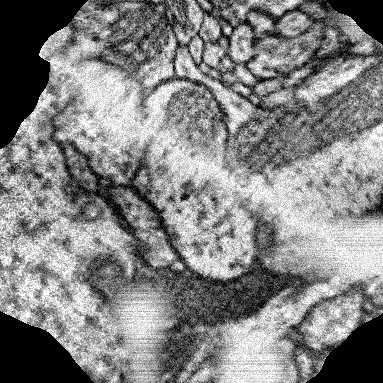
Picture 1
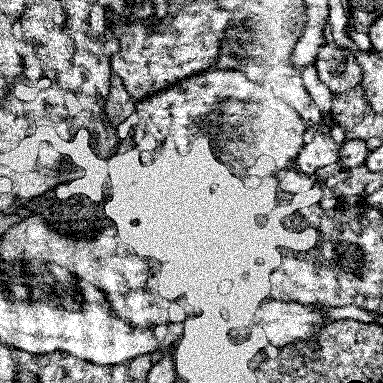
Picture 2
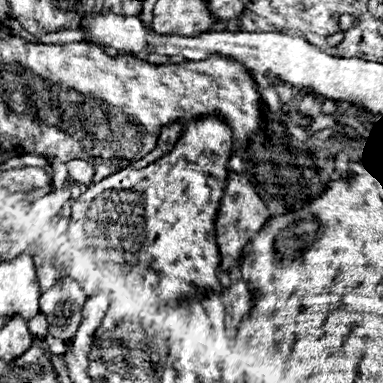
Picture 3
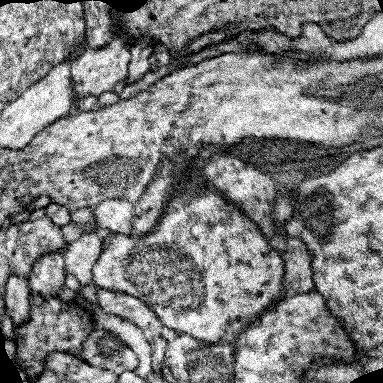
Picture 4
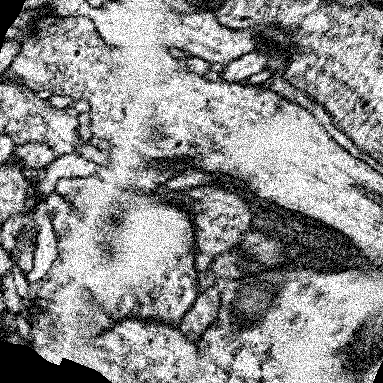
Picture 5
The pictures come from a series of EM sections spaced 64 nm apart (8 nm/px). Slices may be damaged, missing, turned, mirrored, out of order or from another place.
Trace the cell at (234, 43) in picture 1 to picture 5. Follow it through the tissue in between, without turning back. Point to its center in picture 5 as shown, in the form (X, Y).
(75, 165)

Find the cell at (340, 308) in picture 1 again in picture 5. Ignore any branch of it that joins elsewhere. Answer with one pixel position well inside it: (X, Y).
(199, 35)

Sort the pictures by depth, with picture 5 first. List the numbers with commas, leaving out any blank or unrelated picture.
5, 4, 2, 3, 1

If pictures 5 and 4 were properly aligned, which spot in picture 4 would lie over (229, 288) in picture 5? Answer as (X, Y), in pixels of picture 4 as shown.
(299, 228)

